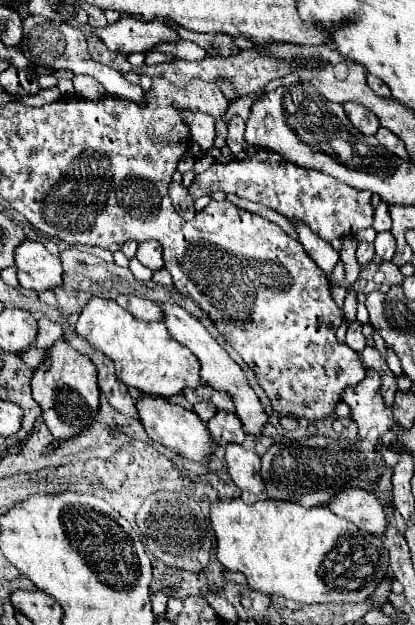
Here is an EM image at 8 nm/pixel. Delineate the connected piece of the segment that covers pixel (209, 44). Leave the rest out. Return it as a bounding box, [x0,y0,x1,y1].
[171,22,239,56]

